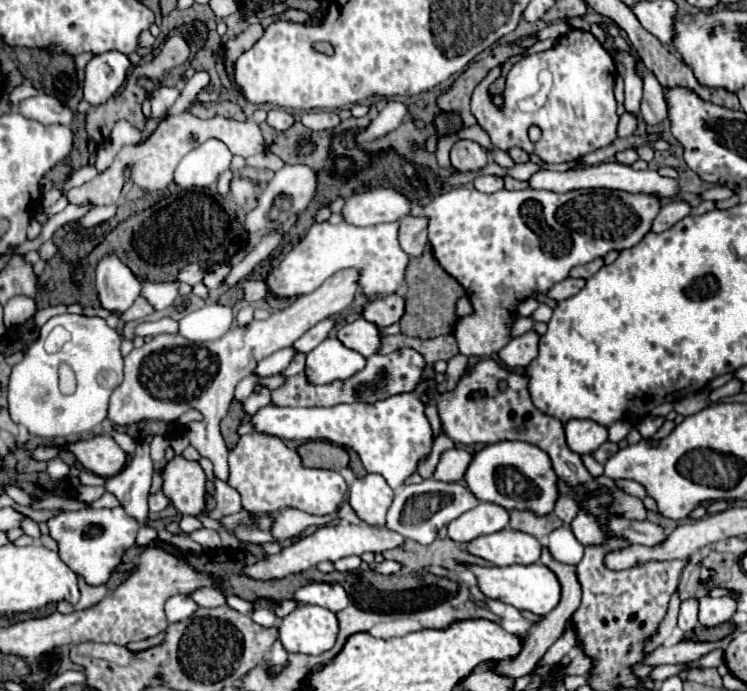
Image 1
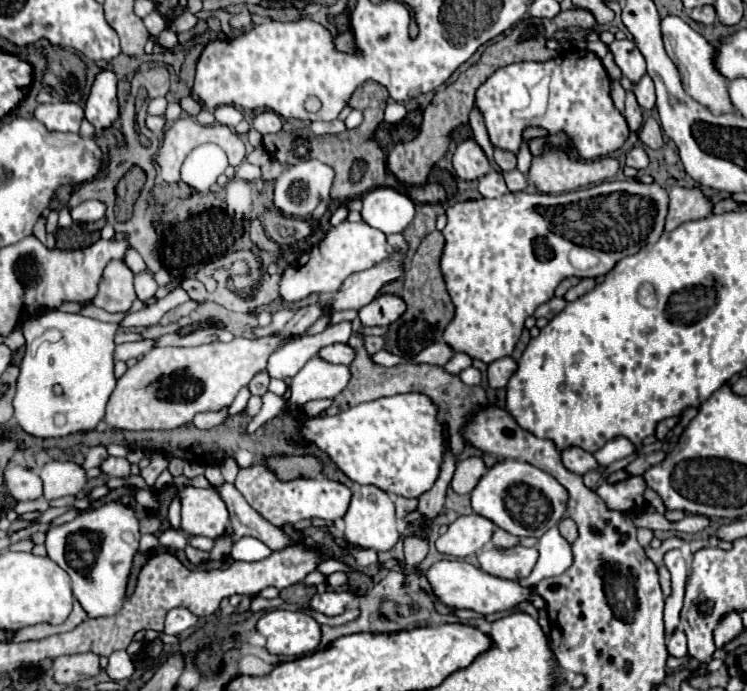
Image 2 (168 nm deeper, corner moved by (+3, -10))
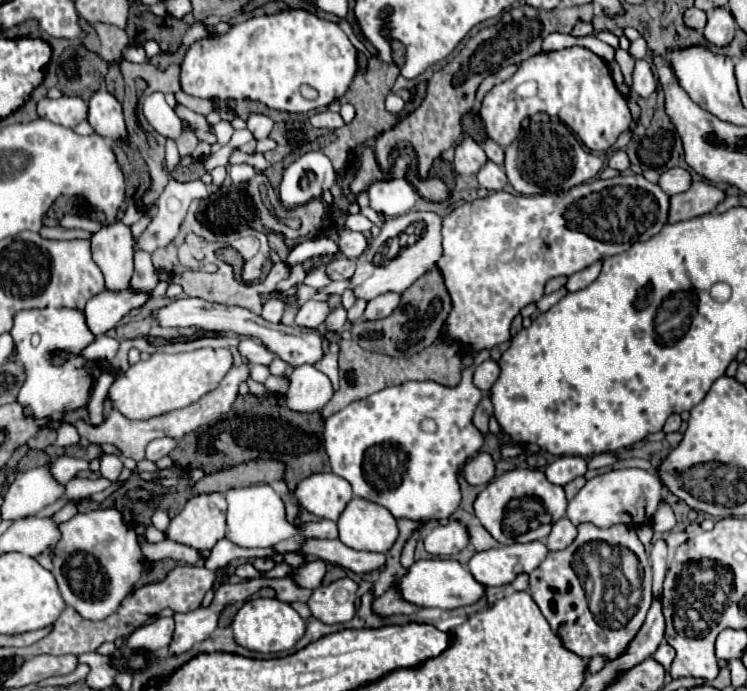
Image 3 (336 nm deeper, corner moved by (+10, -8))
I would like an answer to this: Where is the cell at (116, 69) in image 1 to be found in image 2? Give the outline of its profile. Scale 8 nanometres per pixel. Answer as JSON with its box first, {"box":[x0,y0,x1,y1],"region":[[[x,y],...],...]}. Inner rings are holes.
{"box":[85,70,119,128],"region":[[[101,70],[95,76],[91,92],[85,102],[85,118],[97,128],[107,128],[119,118],[117,104],[117,74],[113,70]]]}

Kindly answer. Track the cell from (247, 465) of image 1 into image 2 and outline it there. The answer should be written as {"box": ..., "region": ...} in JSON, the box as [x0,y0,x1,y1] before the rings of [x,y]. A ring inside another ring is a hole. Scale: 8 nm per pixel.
{"box":[235,464,351,526],"region":[[[253,464],[249,468],[241,468],[235,478],[235,488],[243,494],[249,506],[253,506],[267,522],[273,526],[295,524],[303,518],[323,518],[323,520],[339,520],[345,516],[351,500],[351,490],[329,478],[297,478],[291,482],[283,482],[277,478],[267,464]]]}

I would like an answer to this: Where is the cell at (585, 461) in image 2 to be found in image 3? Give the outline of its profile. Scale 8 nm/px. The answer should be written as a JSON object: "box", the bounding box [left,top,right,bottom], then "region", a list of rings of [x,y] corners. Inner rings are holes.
{"box":[544,456,586,486],"region":[[[560,456],[556,458],[556,462],[552,462],[544,474],[546,478],[556,484],[556,486],[566,486],[568,482],[572,482],[578,476],[584,476],[586,472],[586,460],[580,456]]]}

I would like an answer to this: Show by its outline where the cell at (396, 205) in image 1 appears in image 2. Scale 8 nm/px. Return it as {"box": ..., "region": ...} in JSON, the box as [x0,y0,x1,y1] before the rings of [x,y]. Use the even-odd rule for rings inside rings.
{"box":[361,188,415,234],"region":[[[375,188],[363,194],[361,198],[361,218],[371,228],[381,230],[383,234],[403,232],[415,216],[415,204],[409,196],[393,188]]]}

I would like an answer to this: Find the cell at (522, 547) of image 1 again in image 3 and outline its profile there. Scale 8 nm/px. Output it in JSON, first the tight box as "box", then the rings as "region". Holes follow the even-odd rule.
{"box":[468,542,548,586],"region":[[[526,542],[512,546],[498,546],[492,550],[476,552],[468,568],[476,582],[482,586],[504,586],[512,584],[518,574],[530,574],[548,554],[544,542]]]}

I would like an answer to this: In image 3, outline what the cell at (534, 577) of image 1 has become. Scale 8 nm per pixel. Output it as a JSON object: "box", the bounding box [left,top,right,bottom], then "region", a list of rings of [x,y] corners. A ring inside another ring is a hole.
{"box":[394,558,484,610],"region":[[[440,558],[414,562],[408,568],[408,572],[394,584],[394,588],[400,592],[402,600],[406,600],[410,604],[424,606],[424,608],[436,606],[436,608],[444,608],[444,610],[468,606],[484,596],[484,586],[480,586],[468,570],[464,570],[456,560],[440,560]]]}

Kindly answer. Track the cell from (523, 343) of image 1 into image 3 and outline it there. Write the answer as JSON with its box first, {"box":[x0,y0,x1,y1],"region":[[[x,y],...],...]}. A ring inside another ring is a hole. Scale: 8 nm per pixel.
{"box":[474,360,500,392],"region":[[[494,360],[482,362],[474,370],[474,384],[476,384],[476,388],[480,388],[482,392],[488,392],[492,388],[492,384],[496,382],[498,374],[500,374],[500,368],[498,368],[498,364]]]}

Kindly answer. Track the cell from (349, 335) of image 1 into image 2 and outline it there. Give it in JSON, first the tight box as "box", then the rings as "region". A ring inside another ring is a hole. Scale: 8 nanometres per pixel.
{"box":[319,344,355,364],"region":[[[331,344],[321,348],[319,356],[331,364],[351,364],[355,358],[355,350],[349,344]]]}

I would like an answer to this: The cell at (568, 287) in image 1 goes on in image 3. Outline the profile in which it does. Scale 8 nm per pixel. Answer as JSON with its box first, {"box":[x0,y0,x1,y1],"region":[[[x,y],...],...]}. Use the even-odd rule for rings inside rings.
{"box":[566,260,602,292],"region":[[[598,260],[598,262],[594,262],[592,266],[588,266],[588,268],[576,272],[576,274],[572,274],[572,276],[568,278],[568,282],[566,282],[566,288],[568,288],[570,292],[576,292],[576,290],[586,288],[588,284],[592,284],[592,282],[596,280],[596,276],[600,274],[600,268],[602,268],[602,262]]]}

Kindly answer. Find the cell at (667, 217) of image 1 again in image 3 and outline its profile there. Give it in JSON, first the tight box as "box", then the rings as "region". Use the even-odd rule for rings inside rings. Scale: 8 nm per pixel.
{"box":[668,182,726,222],"region":[[[694,182],[688,192],[676,194],[670,198],[670,216],[668,222],[680,222],[690,220],[702,214],[708,214],[720,204],[720,200],[726,198],[726,192],[708,184],[708,182]]]}

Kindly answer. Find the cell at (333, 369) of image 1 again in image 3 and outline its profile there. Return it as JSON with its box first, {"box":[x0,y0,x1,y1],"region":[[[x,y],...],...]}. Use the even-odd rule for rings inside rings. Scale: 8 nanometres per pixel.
{"box":[286,364,332,412],"region":[[[310,364],[298,366],[290,374],[290,388],[286,392],[286,404],[296,412],[320,412],[332,398],[332,382],[326,374]]]}

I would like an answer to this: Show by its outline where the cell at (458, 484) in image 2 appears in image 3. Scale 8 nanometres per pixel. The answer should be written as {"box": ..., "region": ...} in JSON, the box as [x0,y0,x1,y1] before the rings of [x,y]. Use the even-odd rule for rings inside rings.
{"box":[462,452,496,486],"region":[[[480,452],[480,454],[476,454],[474,458],[470,458],[470,460],[466,462],[462,474],[464,474],[464,478],[466,478],[470,484],[474,484],[474,486],[478,486],[478,484],[488,484],[488,482],[496,476],[496,464],[494,464],[494,460],[492,460],[490,454]]]}

